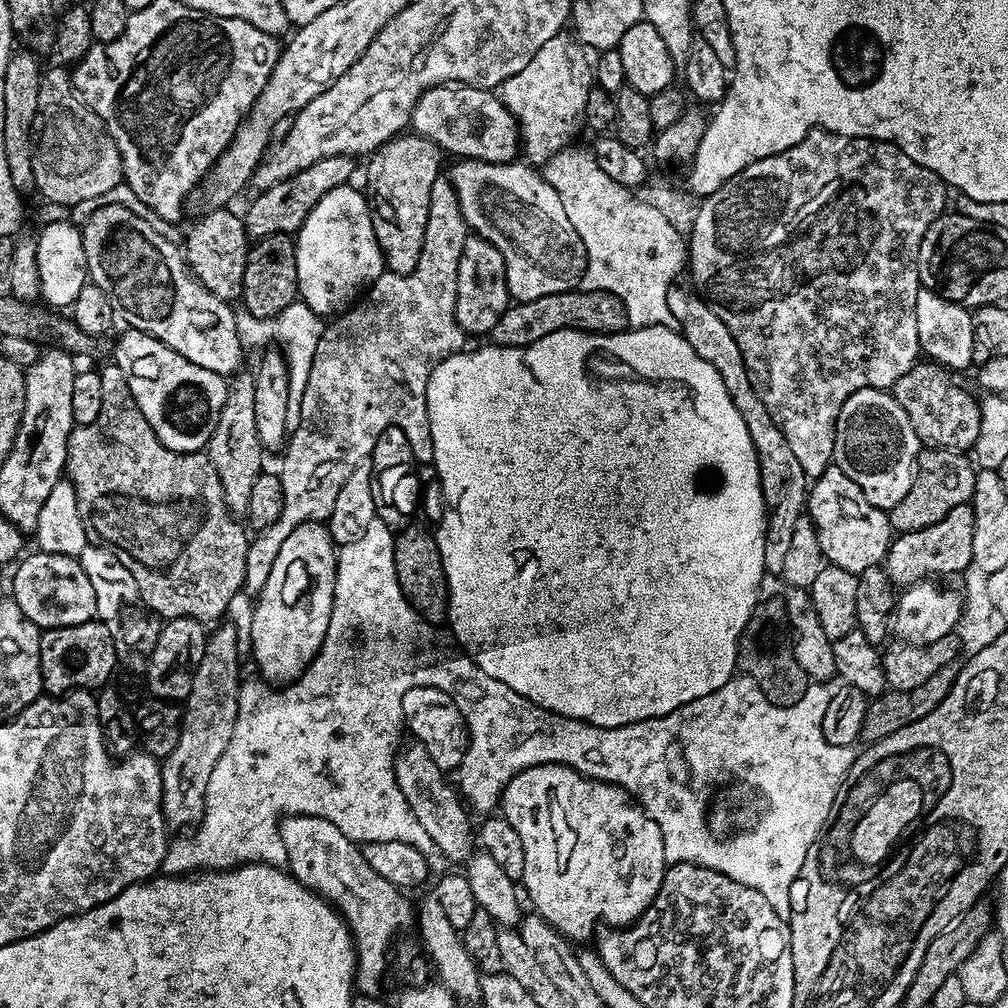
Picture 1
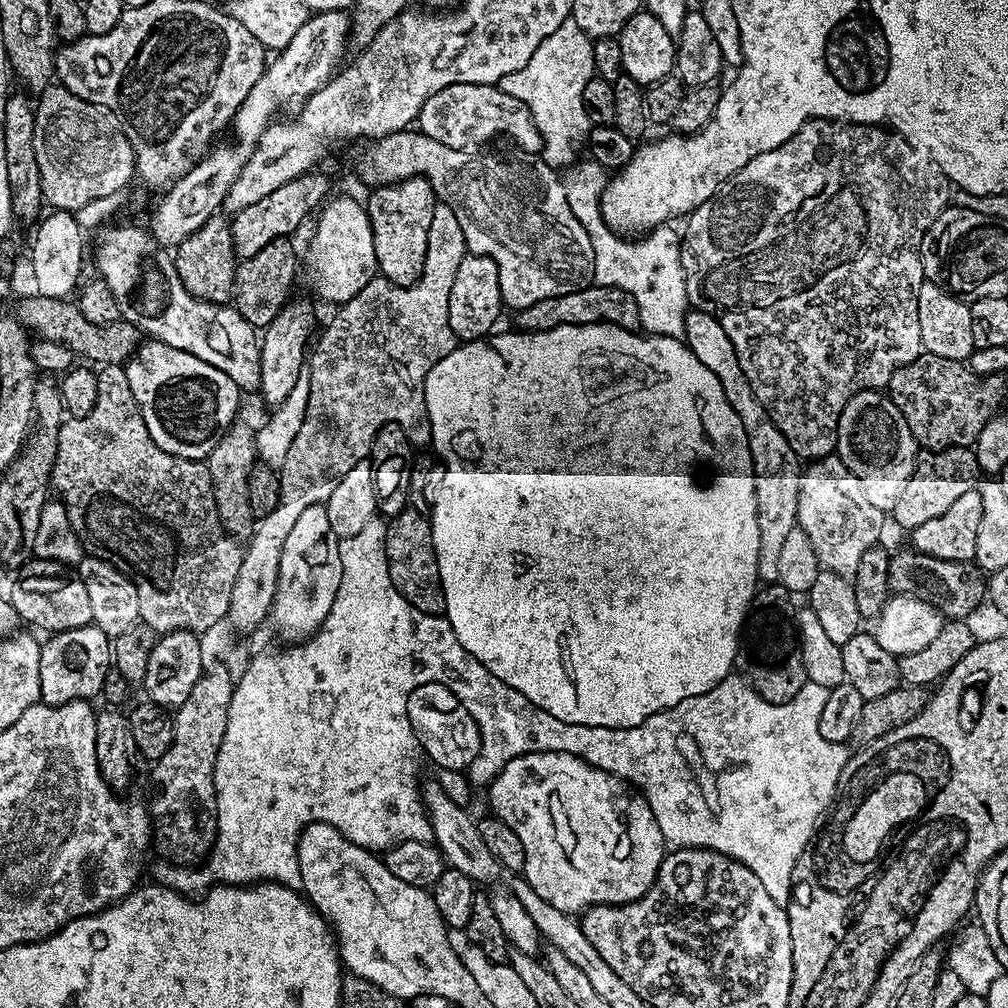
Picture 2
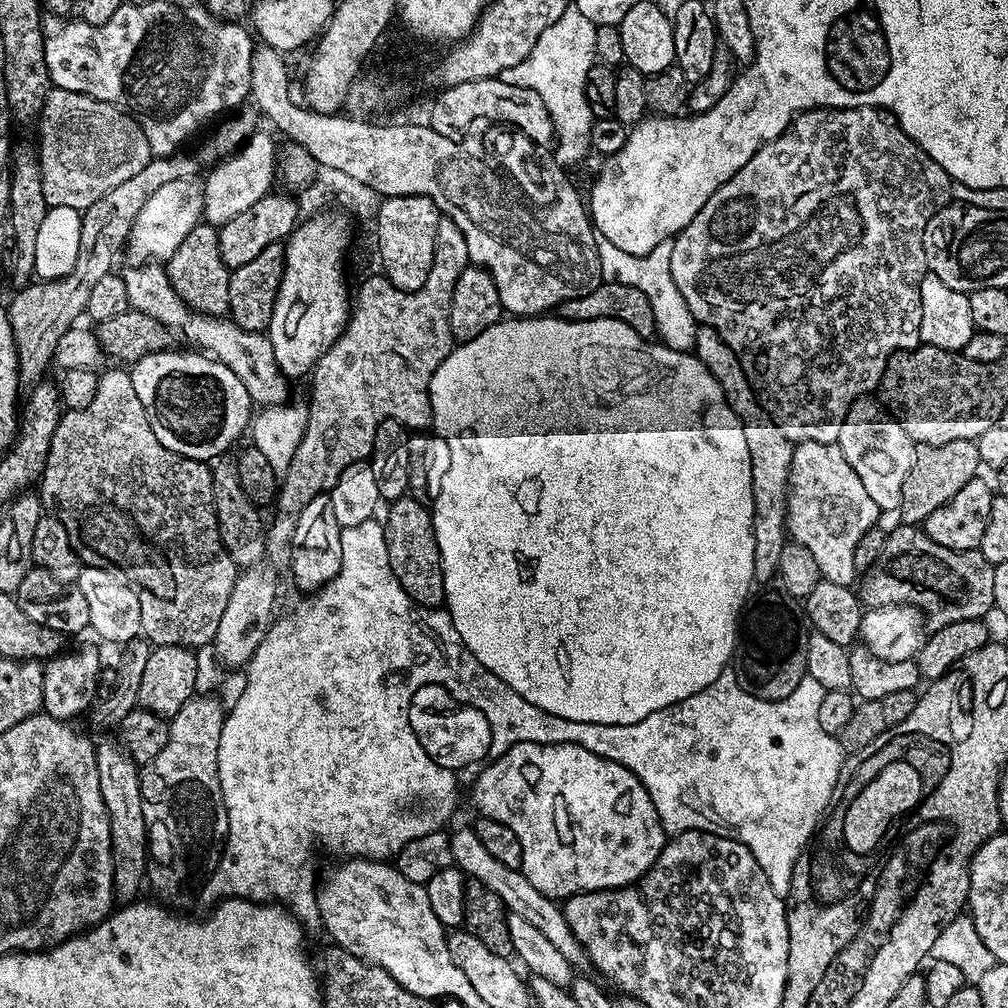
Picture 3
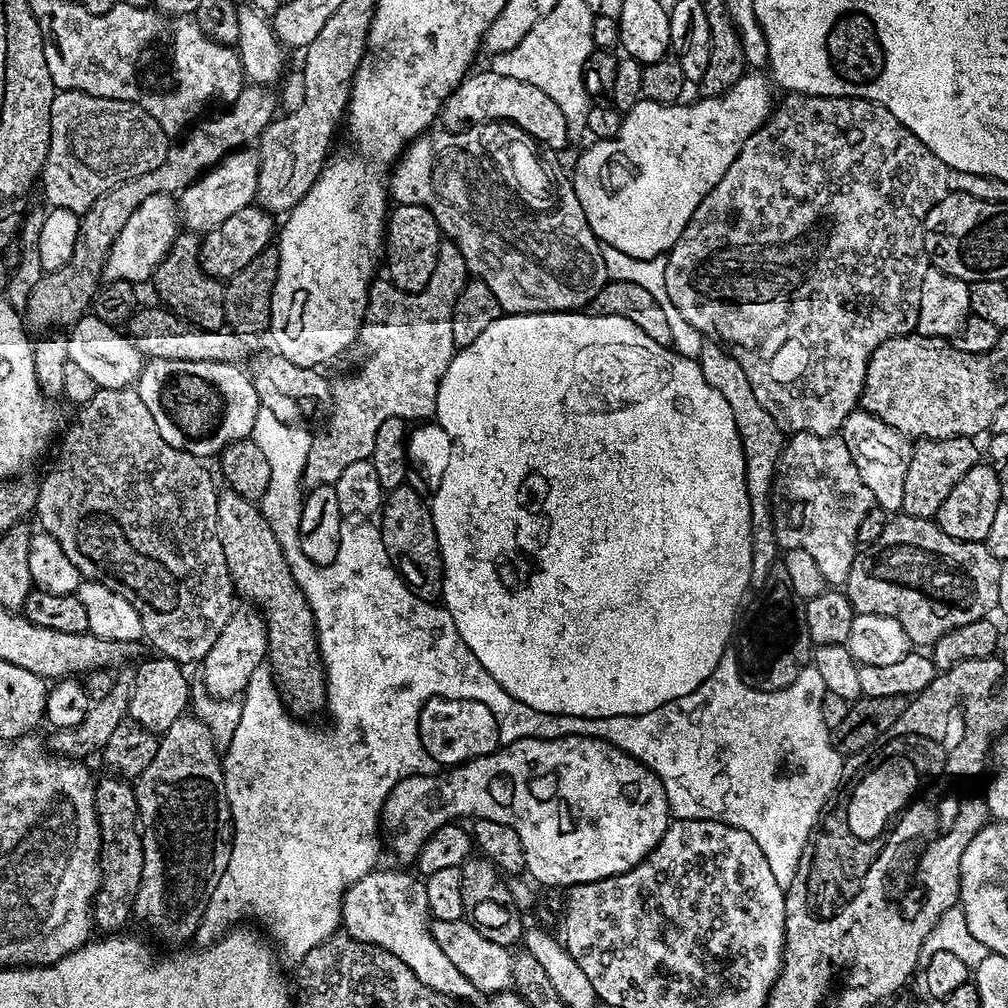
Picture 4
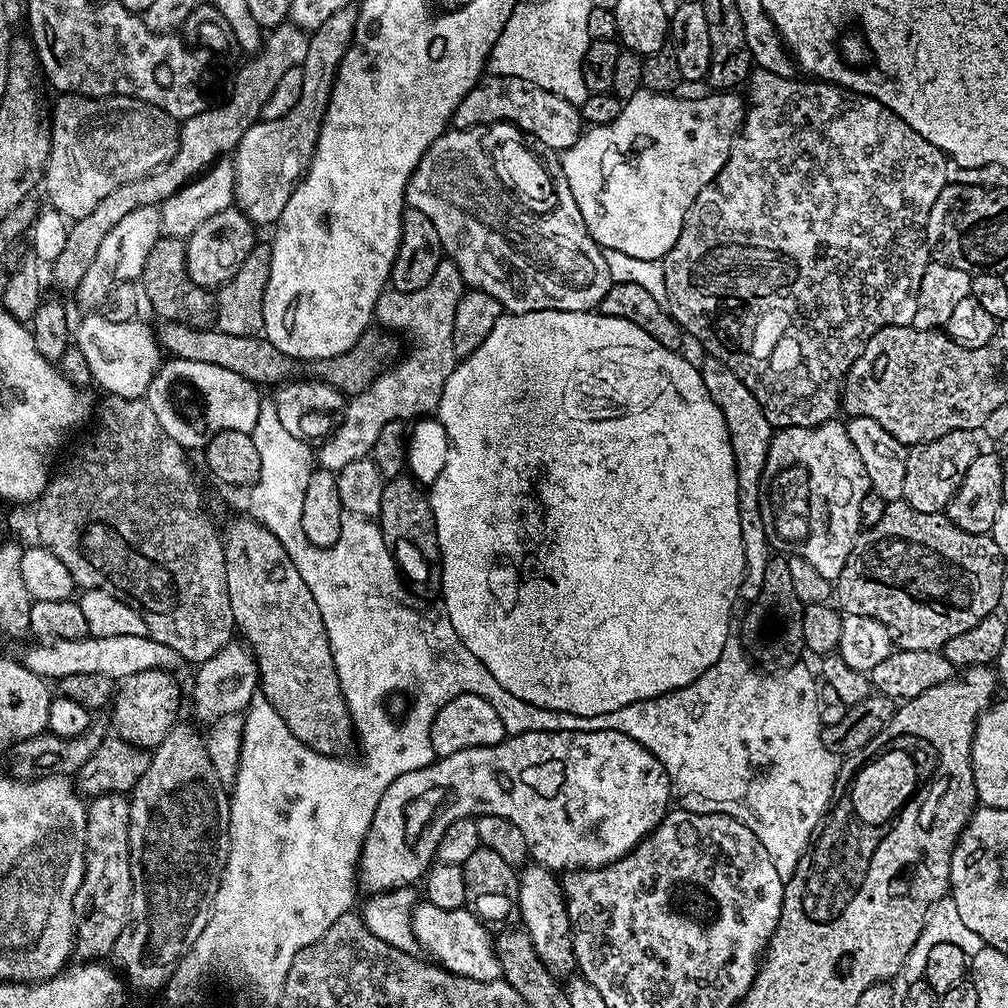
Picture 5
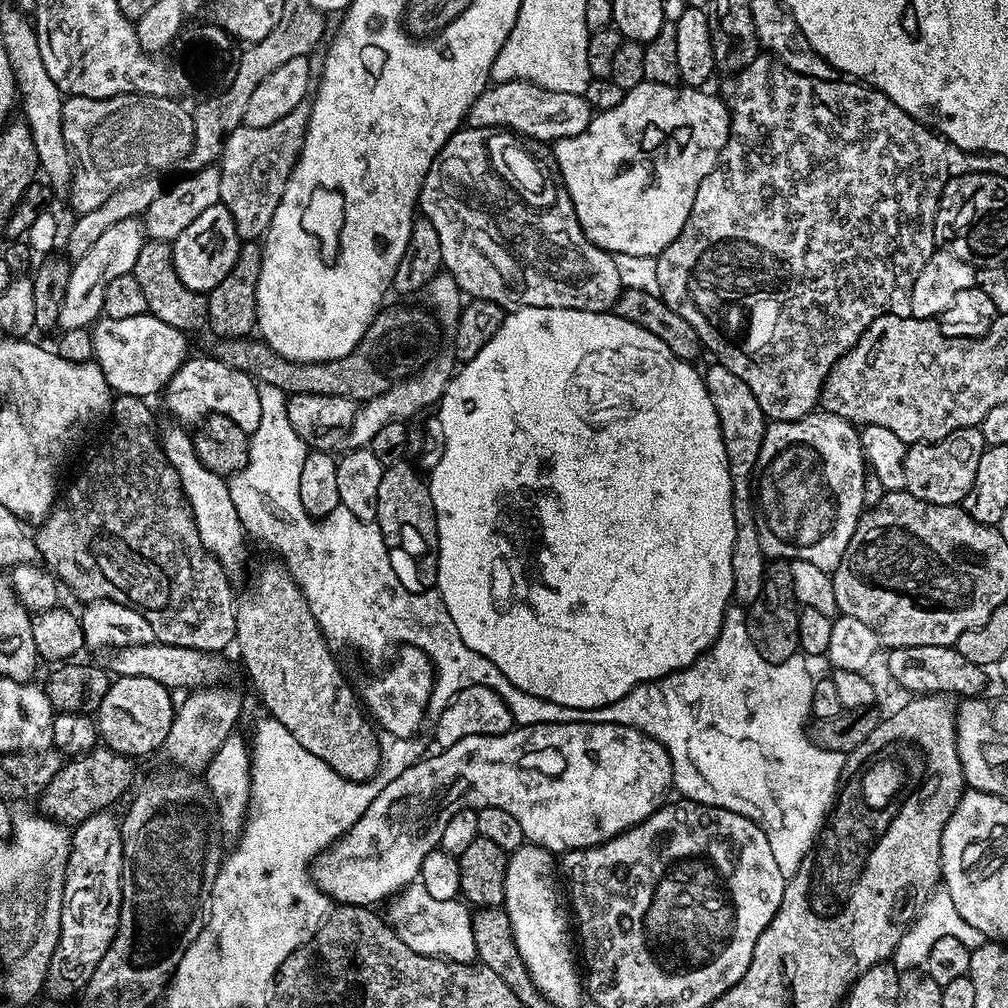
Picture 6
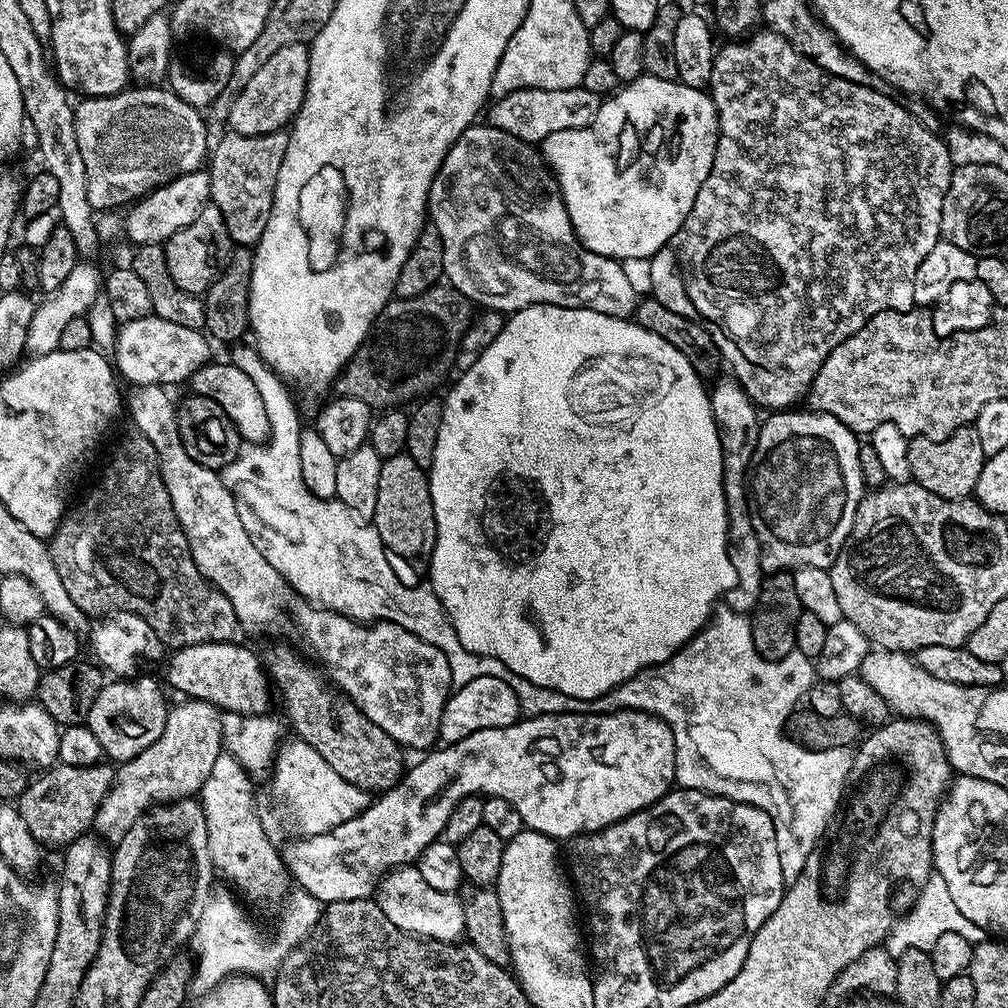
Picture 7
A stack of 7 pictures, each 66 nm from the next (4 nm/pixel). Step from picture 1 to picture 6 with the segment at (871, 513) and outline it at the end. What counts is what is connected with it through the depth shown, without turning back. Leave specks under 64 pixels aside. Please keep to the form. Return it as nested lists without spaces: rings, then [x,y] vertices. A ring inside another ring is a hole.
[[[817,410],[800,420],[774,420],[765,427],[762,438],[762,450],[756,459],[756,471],[754,473],[754,503],[756,505],[756,525],[758,526],[758,538],[760,539],[760,549],[769,561],[773,560],[805,560],[814,562],[818,570],[826,570],[833,573],[854,534],[856,524],[860,520],[860,513],[865,511],[862,502],[862,486],[864,473],[866,471],[866,461],[864,451],[860,448],[859,431],[848,420],[840,416],[835,416],[833,412]]]

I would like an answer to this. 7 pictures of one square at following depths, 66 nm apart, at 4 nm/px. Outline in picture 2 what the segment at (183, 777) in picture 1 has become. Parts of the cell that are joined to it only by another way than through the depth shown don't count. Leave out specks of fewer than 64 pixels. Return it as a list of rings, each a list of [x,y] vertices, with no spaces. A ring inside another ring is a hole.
[[[223,666],[205,671],[194,690],[190,690],[190,698],[175,709],[174,742],[153,767],[156,789],[152,792],[150,815],[154,840],[164,852],[180,852],[179,863],[184,866],[192,866],[195,860],[203,861],[216,841],[214,766],[226,734],[233,687],[231,676]]]

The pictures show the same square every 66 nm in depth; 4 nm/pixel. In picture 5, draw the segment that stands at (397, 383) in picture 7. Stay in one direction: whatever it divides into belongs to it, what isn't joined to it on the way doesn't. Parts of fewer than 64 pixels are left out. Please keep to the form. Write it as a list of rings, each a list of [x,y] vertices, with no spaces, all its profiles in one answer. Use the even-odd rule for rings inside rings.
[[[164,322],[159,326],[161,327],[158,328],[160,346],[169,357],[190,362],[210,362],[210,366],[222,366],[222,370],[234,370],[234,374],[242,374],[242,378],[257,386],[265,386],[264,384],[283,386],[301,378],[320,380],[324,384],[334,386],[334,390],[343,392],[348,398],[370,387],[381,372],[397,363],[401,355],[400,344],[395,340],[397,337],[388,330],[365,332],[351,350],[337,356],[300,360],[297,356],[282,354],[282,350],[278,350],[278,346],[271,344],[263,335],[222,334],[217,332],[215,327],[191,328],[178,322]]]

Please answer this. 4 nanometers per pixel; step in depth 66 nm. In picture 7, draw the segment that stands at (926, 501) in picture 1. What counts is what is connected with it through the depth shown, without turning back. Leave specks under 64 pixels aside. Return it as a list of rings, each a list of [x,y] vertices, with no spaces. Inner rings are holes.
[[[972,426],[958,429],[945,440],[931,440],[925,436],[909,439],[908,453],[912,480],[930,490],[930,494],[938,494],[944,500],[962,500],[971,497],[986,459],[982,442],[975,427]]]

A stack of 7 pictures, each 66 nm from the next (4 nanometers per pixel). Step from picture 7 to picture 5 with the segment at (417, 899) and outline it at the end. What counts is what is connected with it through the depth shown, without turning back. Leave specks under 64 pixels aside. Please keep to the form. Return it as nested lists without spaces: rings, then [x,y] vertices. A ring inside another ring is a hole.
[[[427,902],[417,903],[412,909],[412,937],[417,945],[429,952],[431,959],[445,971],[454,976],[465,976],[475,980],[499,980],[501,979],[499,958],[496,956],[493,937],[488,937],[489,929],[485,921],[480,920],[467,907],[455,908],[454,910],[442,910],[442,906],[434,906]]]

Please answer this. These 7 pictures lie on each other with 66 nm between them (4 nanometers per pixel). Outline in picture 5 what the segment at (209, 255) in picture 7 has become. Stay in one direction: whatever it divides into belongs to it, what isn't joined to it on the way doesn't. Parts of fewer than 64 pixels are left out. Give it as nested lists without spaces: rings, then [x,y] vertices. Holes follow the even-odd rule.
[[[235,206],[214,214],[214,218],[206,218],[206,222],[202,222],[202,226],[198,226],[198,230],[194,230],[194,234],[190,234],[186,238],[184,246],[186,270],[190,274],[190,278],[194,278],[194,282],[198,282],[198,286],[203,288],[219,289],[220,285],[226,283],[230,278],[234,278],[234,274],[238,274],[238,266],[242,266],[242,262],[246,262],[246,254],[250,254],[250,250],[258,242],[256,232],[258,232],[257,225],[252,224],[250,218],[246,218],[246,214],[242,214]]]

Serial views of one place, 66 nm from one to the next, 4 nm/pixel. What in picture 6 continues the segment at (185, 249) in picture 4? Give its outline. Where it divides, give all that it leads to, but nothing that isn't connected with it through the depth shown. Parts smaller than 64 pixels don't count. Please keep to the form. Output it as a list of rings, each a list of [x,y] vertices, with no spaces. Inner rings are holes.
[[[145,239],[130,274],[138,282],[138,286],[142,286],[148,312],[154,318],[162,318],[166,326],[174,326],[174,330],[185,334],[200,331],[203,333],[207,329],[207,295],[190,290],[190,286],[182,286],[182,278],[178,278],[178,270],[174,270],[172,246],[169,241]]]

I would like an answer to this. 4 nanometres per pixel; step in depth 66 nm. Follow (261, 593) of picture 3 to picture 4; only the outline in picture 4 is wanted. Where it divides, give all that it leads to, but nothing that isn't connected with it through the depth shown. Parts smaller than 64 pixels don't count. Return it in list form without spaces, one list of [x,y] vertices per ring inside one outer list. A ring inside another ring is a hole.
[[[237,607],[233,611],[226,622],[226,627],[222,629],[222,634],[218,634],[218,642],[210,646],[210,654],[206,654],[202,661],[204,668],[202,683],[205,690],[218,699],[228,699],[243,693],[250,682],[250,676],[254,674],[256,668],[265,663],[268,655],[268,626],[265,617],[252,609],[255,607],[244,607],[248,608]]]

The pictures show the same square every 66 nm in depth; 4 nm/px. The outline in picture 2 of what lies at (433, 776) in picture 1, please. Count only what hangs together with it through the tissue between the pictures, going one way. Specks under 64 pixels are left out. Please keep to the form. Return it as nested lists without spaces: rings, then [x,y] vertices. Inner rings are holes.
[[[425,783],[422,788],[422,800],[426,805],[428,820],[432,823],[432,839],[444,856],[447,867],[462,870],[462,874],[466,874],[474,882],[480,883],[481,880],[484,884],[494,883],[496,875],[501,875],[502,869],[494,854],[490,854],[486,842],[482,842],[479,823],[475,819],[472,821],[467,810],[456,804],[454,797],[447,796],[440,784]]]

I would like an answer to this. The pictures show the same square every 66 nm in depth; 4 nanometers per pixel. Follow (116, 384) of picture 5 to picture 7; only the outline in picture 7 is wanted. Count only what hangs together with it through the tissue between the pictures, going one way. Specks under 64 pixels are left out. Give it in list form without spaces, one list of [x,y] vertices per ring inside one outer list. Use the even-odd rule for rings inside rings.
[[[153,314],[119,325],[116,342],[112,347],[112,358],[117,373],[128,375],[133,385],[169,386],[180,384],[183,380],[184,383],[191,381],[192,375],[213,359],[211,346],[209,337],[201,329],[177,326]]]

